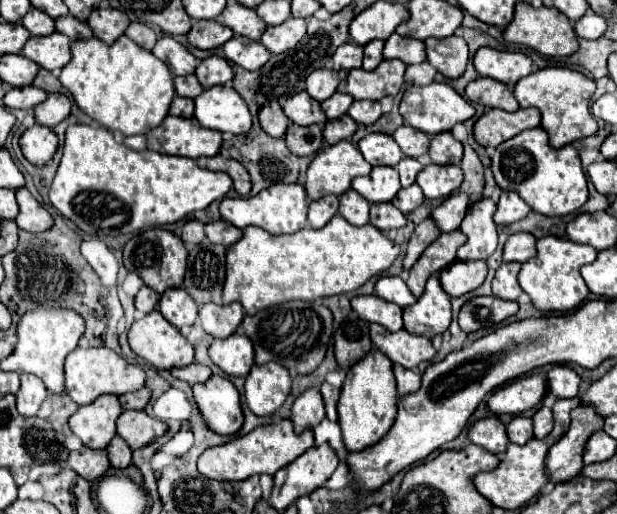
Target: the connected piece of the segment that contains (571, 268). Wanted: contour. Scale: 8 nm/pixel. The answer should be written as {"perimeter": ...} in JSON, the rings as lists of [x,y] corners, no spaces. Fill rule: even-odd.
{"perimeter":[[[543,236],[537,240],[537,256],[527,260],[519,272],[521,288],[531,296],[533,306],[541,312],[569,312],[577,308],[589,294],[587,284],[583,282],[579,268],[591,264],[597,258],[597,250],[563,240],[557,236]]]}

